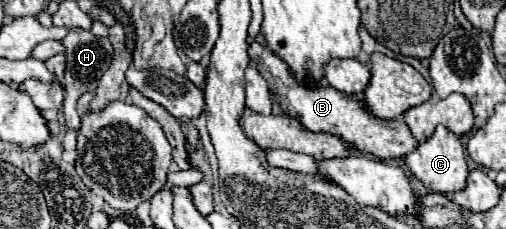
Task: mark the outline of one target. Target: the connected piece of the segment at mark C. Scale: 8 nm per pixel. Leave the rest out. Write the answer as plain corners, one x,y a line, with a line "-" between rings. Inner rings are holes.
438,125
434,135
428,141
420,143
406,157
406,165
410,167
414,177
418,177
424,183
424,187
430,191
456,193
456,191
462,191
466,187
468,163
466,163
466,155
464,155
464,147
460,143
460,137
454,135
452,131
448,131
444,125

